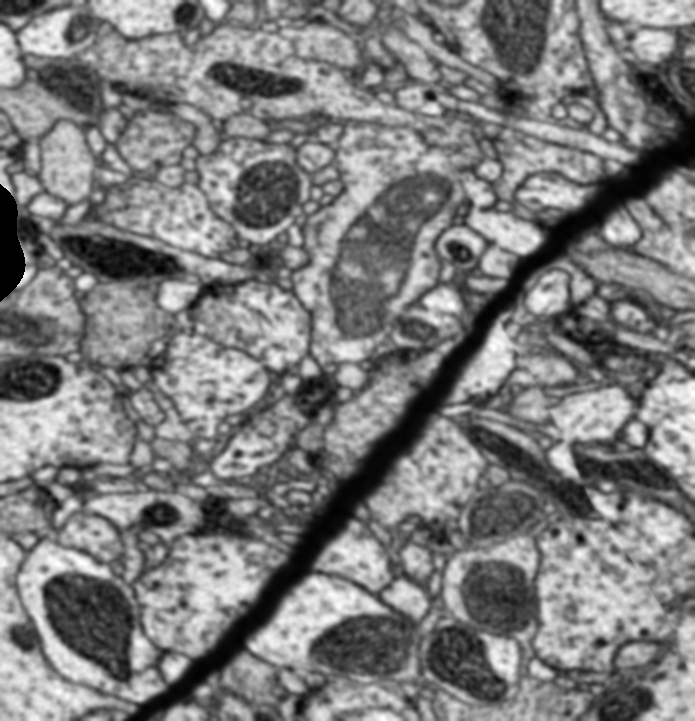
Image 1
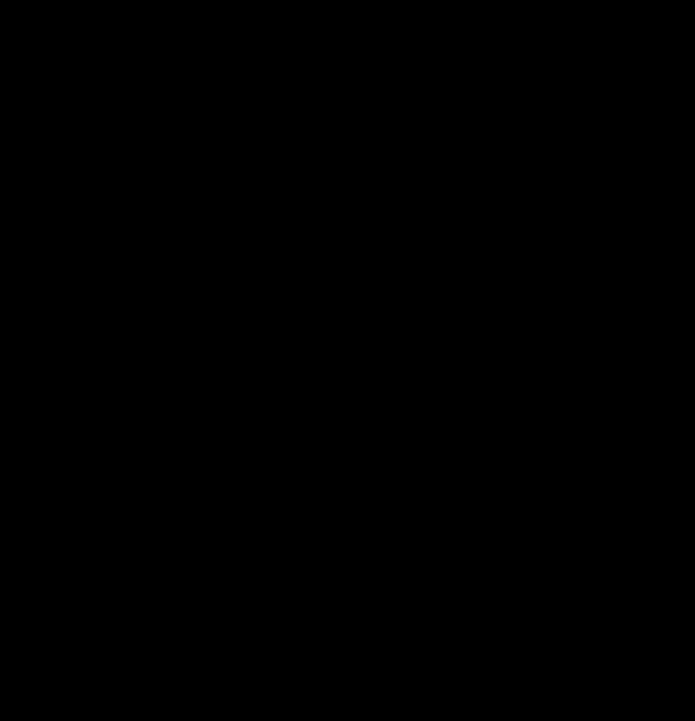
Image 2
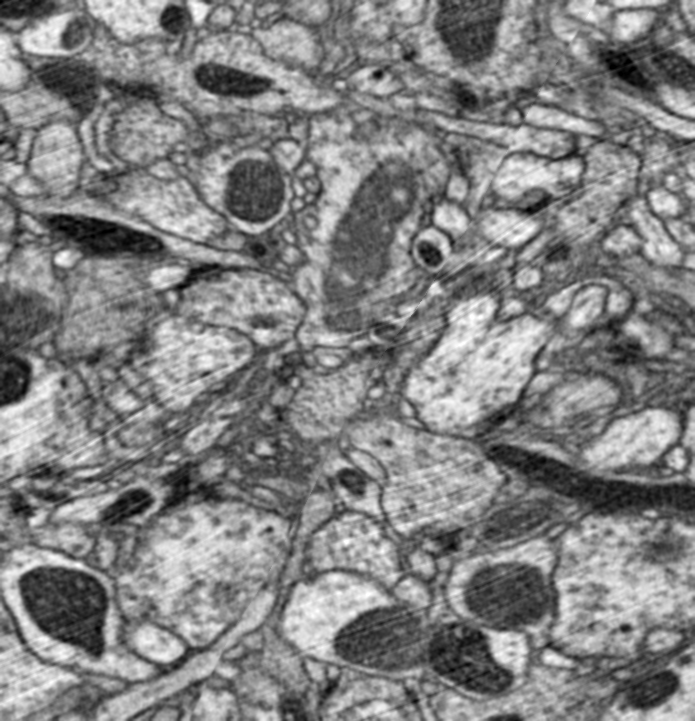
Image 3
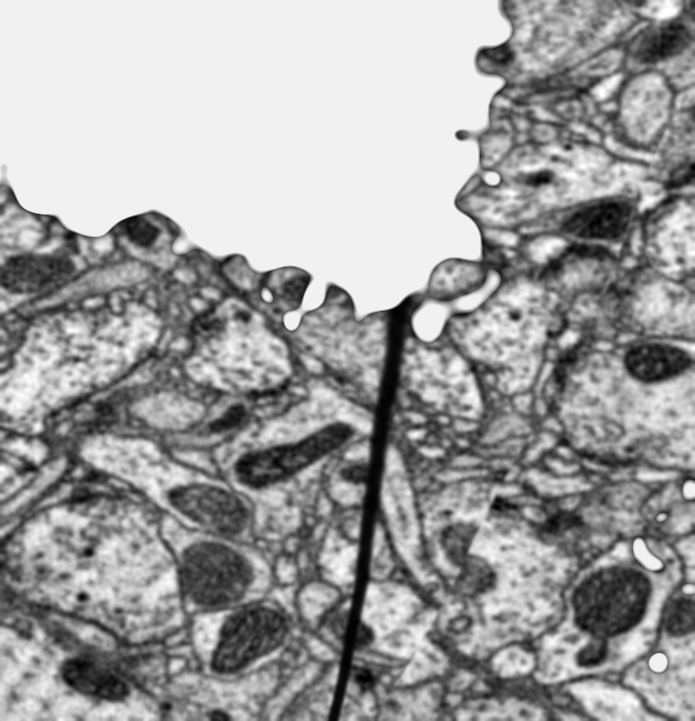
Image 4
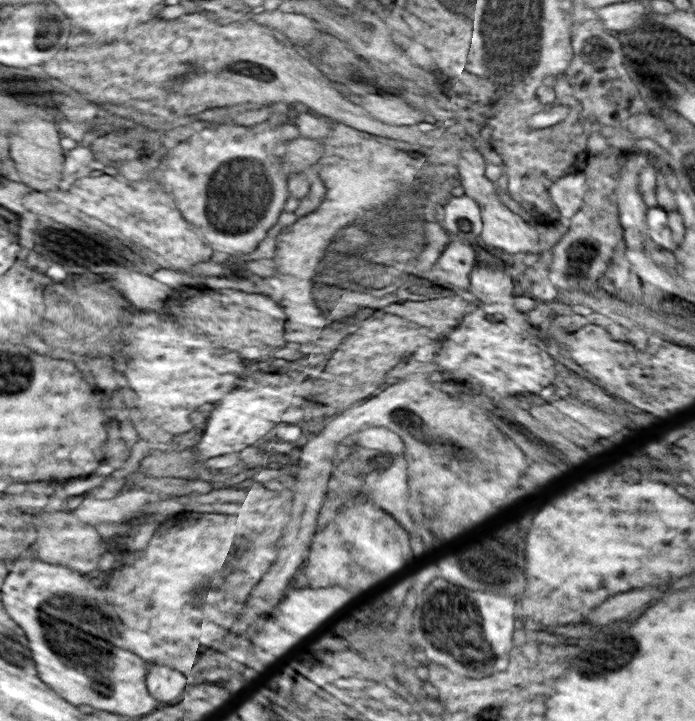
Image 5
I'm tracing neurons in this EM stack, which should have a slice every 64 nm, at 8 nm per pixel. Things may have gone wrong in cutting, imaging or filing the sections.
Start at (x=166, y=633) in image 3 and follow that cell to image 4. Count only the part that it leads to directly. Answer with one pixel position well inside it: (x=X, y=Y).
(x=517, y=661)

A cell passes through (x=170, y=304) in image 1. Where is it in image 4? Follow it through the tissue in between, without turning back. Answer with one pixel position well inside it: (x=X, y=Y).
(x=543, y=249)

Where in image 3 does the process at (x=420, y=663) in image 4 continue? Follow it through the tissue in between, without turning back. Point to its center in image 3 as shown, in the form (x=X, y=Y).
(x=358, y=623)

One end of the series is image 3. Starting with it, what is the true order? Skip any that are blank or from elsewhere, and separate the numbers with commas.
3, 1, 5, 4

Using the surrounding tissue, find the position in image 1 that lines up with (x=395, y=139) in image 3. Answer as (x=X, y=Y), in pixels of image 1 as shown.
(x=441, y=152)

